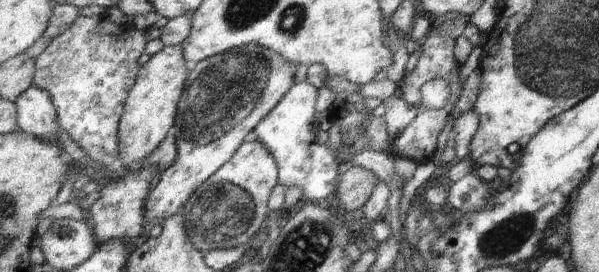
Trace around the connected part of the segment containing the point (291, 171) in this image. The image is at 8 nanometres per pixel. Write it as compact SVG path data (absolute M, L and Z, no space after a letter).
M300 82L291 87L286 98L263 119L262 123L251 135L255 141L263 143L271 155L278 161L280 185L294 188L299 186L301 198L319 203L323 199L327 204L337 196L339 164L335 153L325 144L319 143L319 120L315 119L315 103L319 97L319 89L311 83Z

